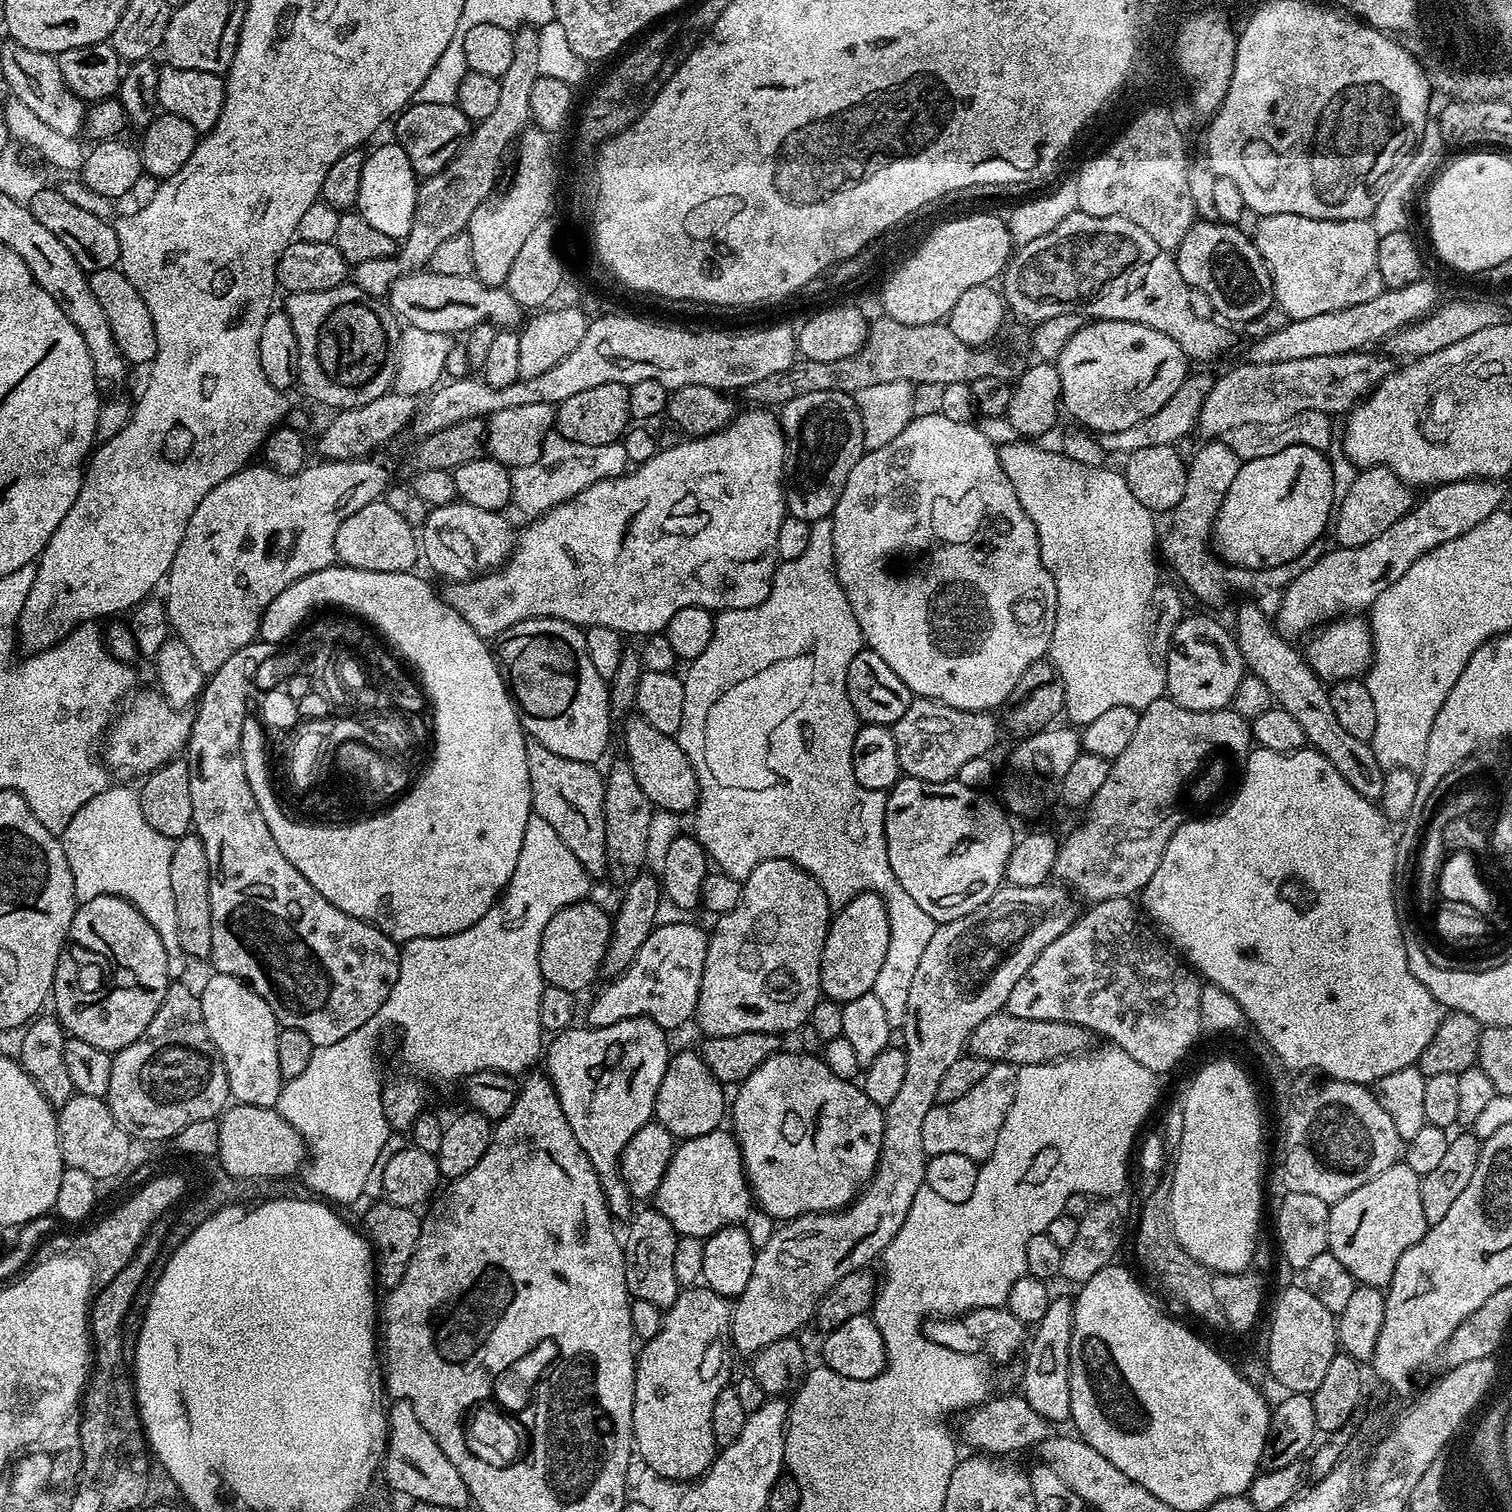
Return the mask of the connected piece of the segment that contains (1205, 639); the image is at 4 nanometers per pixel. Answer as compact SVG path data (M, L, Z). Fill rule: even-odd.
M1185 615L1184 619L1176 625L1166 659L1168 659L1168 664L1166 663L1167 695L1178 706L1195 712L1229 707L1235 701L1238 686L1246 674L1246 665L1238 650L1233 633L1229 629L1227 632L1218 621L1211 620L1208 616Z

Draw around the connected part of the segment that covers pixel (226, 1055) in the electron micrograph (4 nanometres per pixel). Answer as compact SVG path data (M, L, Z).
M212 974L198 995L206 1030L210 1030L210 1038L224 1063L231 1099L238 1104L275 1108L282 1087L278 1068L278 1038L282 1028L270 1006L253 988L233 976Z

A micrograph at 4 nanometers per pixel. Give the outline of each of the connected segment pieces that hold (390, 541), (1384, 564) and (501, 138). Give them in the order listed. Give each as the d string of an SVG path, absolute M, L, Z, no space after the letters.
M383 499L375 500L355 511L338 526L335 535L336 556L345 567L354 569L382 573L411 571L420 558L420 546L414 532L413 525L397 507L395 509Z
M1459 480L1433 487L1427 493L1428 496L1424 501L1417 503L1412 511L1408 512L1394 526L1390 526L1388 532L1382 533L1378 538L1366 542L1362 546L1353 548L1333 547L1333 552L1328 552L1325 556L1320 556L1313 562L1309 568L1304 568L1288 584L1288 589L1284 592L1284 597L1280 600L1280 605L1274 612L1274 627L1281 636L1293 638L1300 636L1303 632L1311 633L1317 626L1325 622L1331 622L1337 618L1343 618L1349 614L1360 614L1371 609L1375 600L1386 590L1389 584L1398 582L1402 574L1410 568L1412 563L1420 556L1427 552L1432 552L1438 546L1466 534L1478 526L1490 514L1501 511L1504 504L1504 487L1505 485L1498 480Z
M521 26L515 29L513 40L514 62L510 62L510 70L506 70L506 74L499 77L502 94L498 98L498 107L495 108L494 114L490 114L490 118L479 121L475 125L470 139L446 169L447 175L450 174L456 179L458 187L468 189L465 192L447 192L446 189L439 188L435 184L437 181L432 178L425 179L417 187L416 210L412 228L402 238L395 257L384 260L367 260L351 269L351 279L357 288L364 291L365 296L369 298L387 297L392 284L399 276L423 269L434 254L434 250L438 250L439 243L451 236L461 235L467 229L474 210L479 204L484 203L489 195L488 187L491 186L492 179L496 176L496 167L499 166L500 159L504 156L504 147L511 140L513 143L517 139L518 133L525 127L526 121L529 119L530 90L534 86L537 76L540 75L537 29L532 26Z

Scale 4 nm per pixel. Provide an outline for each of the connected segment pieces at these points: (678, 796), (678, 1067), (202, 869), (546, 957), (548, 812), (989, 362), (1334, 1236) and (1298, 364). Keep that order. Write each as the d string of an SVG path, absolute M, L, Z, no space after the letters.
M632 714L632 717L624 724L623 755L634 770L634 778L638 778L638 786L642 786L642 790L648 795L653 805L672 806L668 804L680 804L683 800L695 801L697 799L696 775L686 758L686 754L678 746L676 737L662 734L662 730L654 730L654 726L650 726L650 722L646 722L639 714Z
M699 1051L680 1052L671 1057L666 1066L666 1074L662 1074L662 1082L656 1091L656 1110L654 1120L661 1124L669 1131L672 1137L677 1141L689 1140L690 1138L698 1138L705 1136L711 1132L717 1131L721 1127L720 1124L726 1120L726 1100L724 1104L725 1085L714 1078L714 1074L710 1074L710 1070L706 1066L706 1062L700 1057Z
M189 834L175 841L170 858L170 890L174 890L174 910L178 914L178 928L184 953L189 958L196 958L196 956L208 958L212 954L210 890L213 867L213 857L206 850L199 835Z
M581 902L571 904L554 914L542 930L542 942L538 950L538 962L535 967L542 974L545 985L561 987L573 994L580 994L601 975L604 967L604 955L612 937L613 917L608 916L596 904Z
M531 738L525 739L524 745L526 746L526 766L528 767L533 813L546 818L546 822L554 826L562 842L572 851L574 858L578 858L578 862L584 867L589 877L603 877L608 863L606 862L606 830L604 829L604 776L601 769L599 772L596 764L574 762L550 750L542 742Z
M881 315L868 326L868 340L850 358L838 362L814 362L798 358L786 370L758 378L749 384L746 395L756 406L772 404L791 405L793 400L815 392L847 392L855 394L868 384L886 382L906 382L913 386L936 384L943 386L962 382L967 384L978 378L997 376L1015 382L1030 367L1030 336L1025 332L1008 332L995 341L994 346L969 348L958 342L949 330L947 323L927 324L926 326L906 326L906 322L894 322L890 317Z
M1397 1162L1329 1207L1328 1251L1334 1254L1334 1258L1338 1258L1338 1262L1342 1262L1342 1266L1346 1266L1346 1270L1350 1270L1350 1274L1360 1284L1387 1289L1402 1254L1410 1250L1410 1246L1417 1244L1428 1231L1430 1225L1426 1214L1422 1212L1420 1177L1414 1174L1414 1170L1410 1170L1408 1164Z
M1361 350L1322 358L1294 358L1294 362L1241 362L1213 388L1211 385L1207 389L1204 403L1200 405L1198 432L1200 428L1204 438L1220 438L1234 426L1246 423L1278 424L1304 410L1347 413L1378 387L1390 371L1389 361L1383 355L1369 354L1369 351Z

